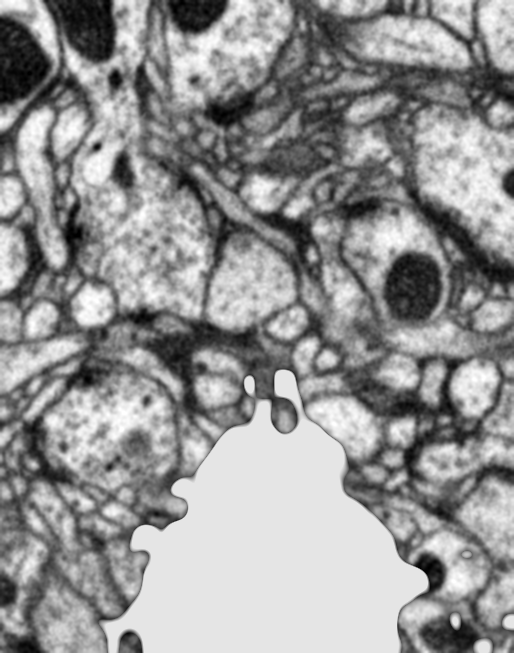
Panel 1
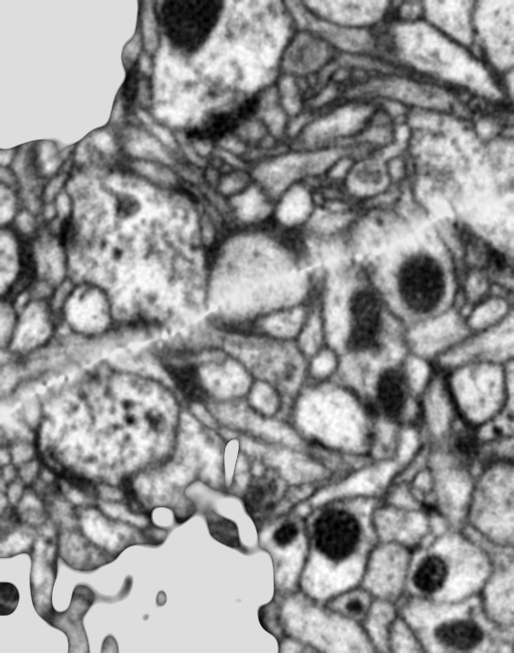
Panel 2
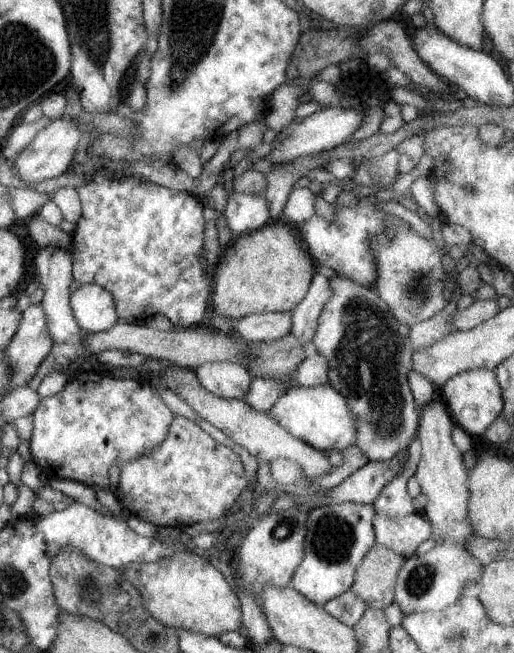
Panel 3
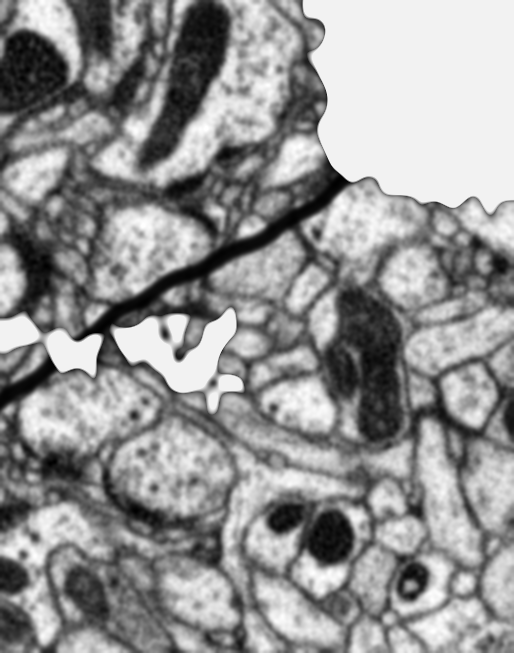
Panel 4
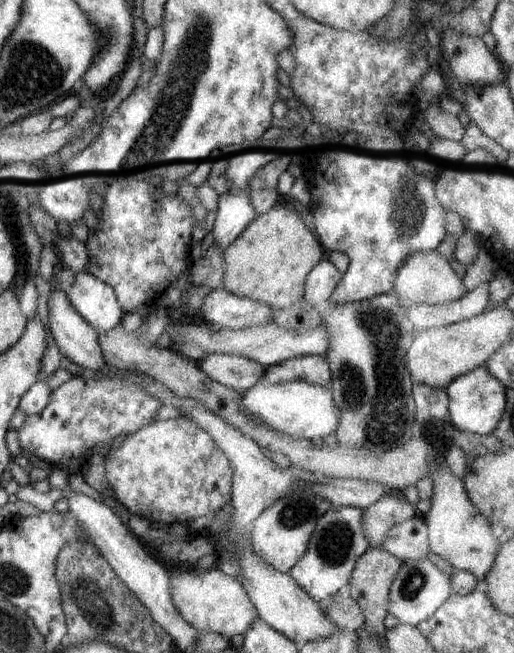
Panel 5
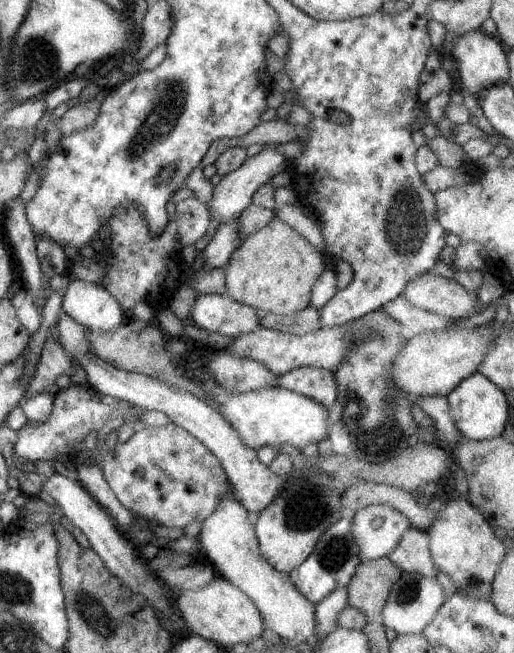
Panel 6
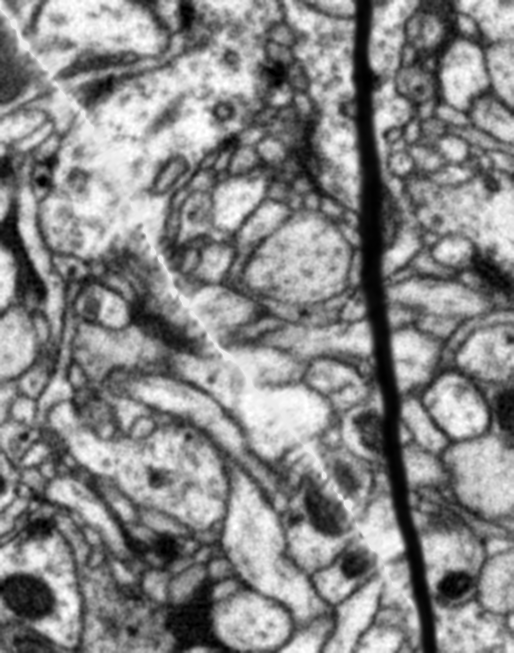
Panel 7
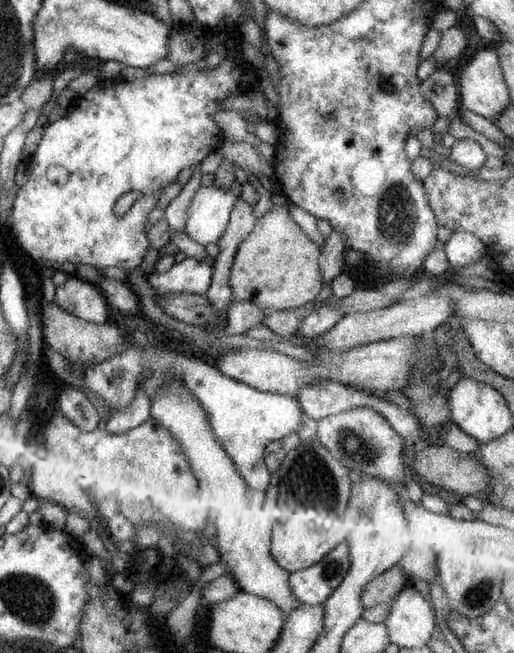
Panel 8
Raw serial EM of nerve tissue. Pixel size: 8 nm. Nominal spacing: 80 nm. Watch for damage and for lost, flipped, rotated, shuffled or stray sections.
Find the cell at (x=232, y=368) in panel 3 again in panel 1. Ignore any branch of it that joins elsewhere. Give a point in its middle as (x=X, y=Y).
(x=209, y=392)

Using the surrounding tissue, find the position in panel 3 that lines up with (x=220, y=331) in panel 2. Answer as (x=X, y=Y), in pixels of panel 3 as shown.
(x=215, y=335)

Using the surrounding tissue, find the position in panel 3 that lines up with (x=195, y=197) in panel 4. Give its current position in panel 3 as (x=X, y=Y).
(x=184, y=180)

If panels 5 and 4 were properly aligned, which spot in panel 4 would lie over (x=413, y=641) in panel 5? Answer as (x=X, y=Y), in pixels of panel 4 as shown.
(x=411, y=642)

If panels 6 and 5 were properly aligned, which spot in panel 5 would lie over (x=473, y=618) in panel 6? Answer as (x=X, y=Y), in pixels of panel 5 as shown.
(x=473, y=613)

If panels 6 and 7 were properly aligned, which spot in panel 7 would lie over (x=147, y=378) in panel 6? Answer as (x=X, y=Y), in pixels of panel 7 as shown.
(x=161, y=381)

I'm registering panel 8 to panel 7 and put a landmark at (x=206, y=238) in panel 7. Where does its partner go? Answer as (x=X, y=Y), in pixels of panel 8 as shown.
(x=193, y=242)

